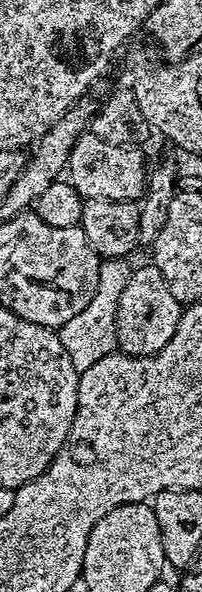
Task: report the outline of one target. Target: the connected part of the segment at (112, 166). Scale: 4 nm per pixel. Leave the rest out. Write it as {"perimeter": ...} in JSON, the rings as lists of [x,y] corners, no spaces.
{"perimeter":[[[87,133],[79,139],[70,155],[68,180],[86,200],[139,201],[147,187],[148,165],[144,152],[141,147],[109,146],[96,134]]]}

